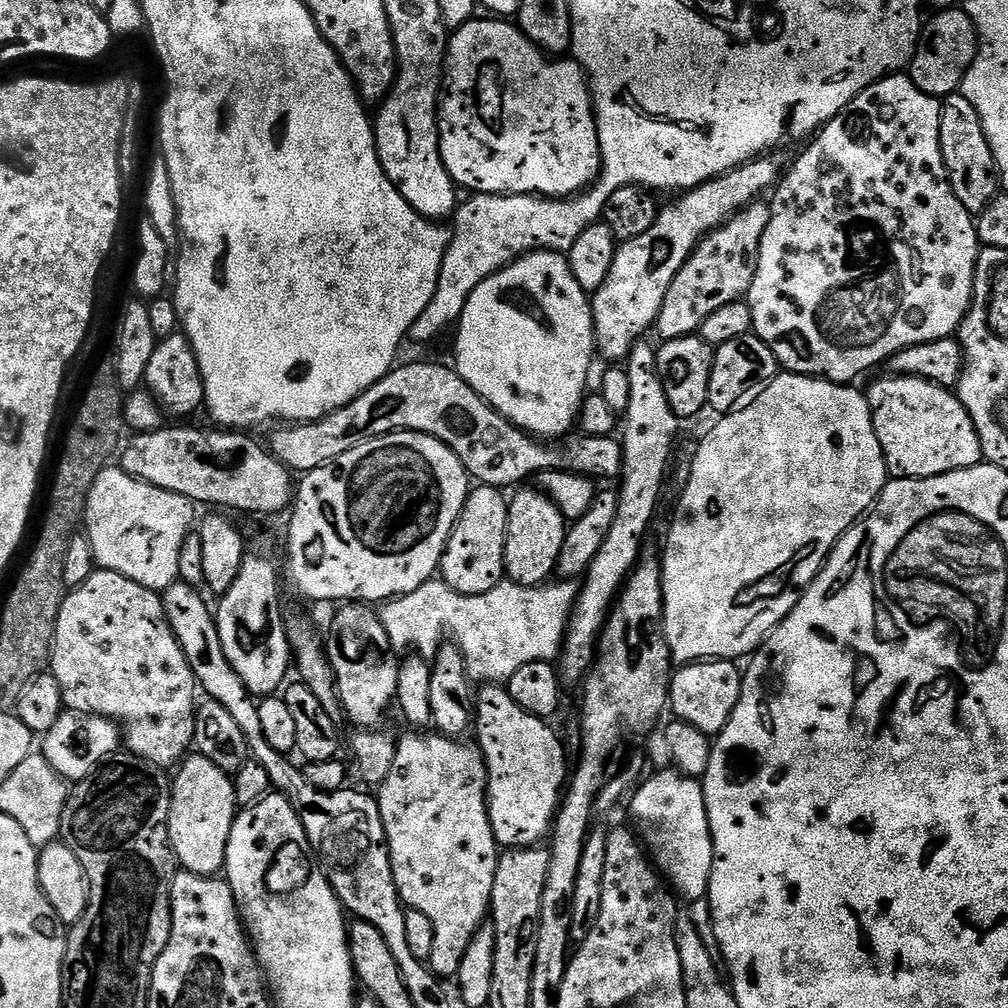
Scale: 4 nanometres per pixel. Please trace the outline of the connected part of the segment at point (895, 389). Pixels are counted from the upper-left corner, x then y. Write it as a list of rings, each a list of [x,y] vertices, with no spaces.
[[[884,374],[881,380],[874,381],[866,388],[866,395],[872,411],[874,434],[878,434],[889,477],[898,480],[925,480],[954,470],[973,468],[975,464],[981,463],[982,453],[976,427],[955,391],[917,376]]]

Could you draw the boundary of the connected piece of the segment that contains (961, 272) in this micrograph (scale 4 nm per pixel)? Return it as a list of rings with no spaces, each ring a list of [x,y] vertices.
[[[889,74],[862,90],[862,94],[849,102],[845,111],[838,113],[820,129],[812,142],[797,160],[795,157],[791,161],[774,189],[773,200],[770,200],[770,226],[766,226],[766,234],[762,234],[754,282],[748,291],[746,303],[750,306],[752,332],[766,342],[766,346],[770,346],[777,365],[783,371],[831,380],[833,384],[848,384],[856,382],[863,372],[878,367],[880,363],[881,367],[894,354],[910,346],[941,340],[959,329],[962,318],[972,305],[974,274],[982,245],[976,236],[973,213],[968,212],[962,202],[958,202],[958,194],[954,194],[952,184],[948,181],[940,145],[940,100],[919,89],[908,74]]]

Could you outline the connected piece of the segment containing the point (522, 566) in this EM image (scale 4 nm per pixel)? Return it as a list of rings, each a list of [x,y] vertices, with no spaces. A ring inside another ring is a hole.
[[[524,486],[508,501],[508,525],[506,526],[506,546],[504,547],[504,570],[507,579],[521,584],[523,588],[537,587],[549,579],[551,572],[557,571],[562,554],[562,542],[566,531],[566,521],[558,506],[549,496],[532,486]]]

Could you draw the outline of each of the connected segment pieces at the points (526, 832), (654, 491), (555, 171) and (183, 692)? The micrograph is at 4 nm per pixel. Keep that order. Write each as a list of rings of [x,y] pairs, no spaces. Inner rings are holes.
[[[484,686],[479,689],[478,695],[474,700],[474,736],[478,741],[480,753],[484,755],[484,765],[488,771],[488,791],[486,793],[488,798],[488,817],[490,818],[490,826],[492,833],[496,839],[496,844],[501,849],[507,850],[510,848],[531,848],[539,845],[540,840],[549,835],[552,831],[552,826],[556,818],[557,811],[562,801],[562,789],[565,787],[566,781],[570,776],[570,762],[564,758],[564,744],[556,737],[556,732],[551,728],[547,719],[539,716],[531,716],[526,710],[522,710],[522,706],[518,706],[518,702],[514,702],[514,698],[510,698],[507,687],[504,686]]]
[[[647,342],[634,345],[626,361],[626,371],[630,378],[630,406],[622,416],[624,471],[618,481],[618,514],[614,516],[614,526],[610,528],[606,542],[602,542],[602,550],[598,550],[594,562],[583,577],[584,585],[579,585],[576,605],[568,619],[564,646],[558,657],[561,677],[567,683],[569,680],[577,685],[592,671],[610,609],[619,597],[629,572],[635,568],[637,560],[645,551],[644,539],[652,528],[652,519],[660,504],[660,491],[664,488],[664,475],[668,472],[668,459],[672,456],[676,431],[681,424],[670,402],[666,402],[666,390],[660,381],[656,348],[653,345],[650,346]]]
[[[495,18],[486,21],[471,20],[466,26],[455,29],[451,33],[448,42],[448,51],[446,53],[446,71],[442,76],[442,95],[440,103],[438,105],[438,115],[440,118],[440,153],[442,154],[442,162],[446,166],[446,170],[452,176],[457,186],[461,189],[469,188],[469,193],[475,194],[478,192],[485,192],[491,196],[539,196],[541,198],[572,198],[577,194],[583,193],[585,189],[596,183],[600,169],[602,167],[602,161],[600,158],[600,143],[598,142],[598,130],[596,129],[596,110],[592,107],[592,89],[584,75],[583,68],[576,63],[575,59],[572,58],[546,58],[545,53],[541,49],[537,48],[523,32],[520,31],[519,27],[515,23],[509,22],[504,18]]]
[[[93,570],[90,578],[86,578],[86,582],[75,585],[64,597],[60,613],[58,614],[56,633],[52,639],[50,671],[52,677],[55,678],[62,690],[65,709],[73,712],[86,712],[93,716],[107,716],[108,719],[116,721],[117,725],[122,729],[123,743],[131,755],[141,756],[143,760],[149,760],[151,764],[156,764],[159,768],[165,770],[179,765],[189,755],[190,749],[194,744],[194,726],[196,725],[196,710],[198,707],[196,692],[198,696],[198,685],[196,683],[196,676],[192,673],[190,662],[186,658],[186,654],[182,650],[182,646],[178,642],[178,638],[166,618],[166,610],[164,609],[164,601],[161,593],[150,590],[146,586],[142,586],[138,582],[134,582],[117,572]]]

